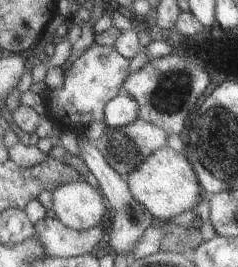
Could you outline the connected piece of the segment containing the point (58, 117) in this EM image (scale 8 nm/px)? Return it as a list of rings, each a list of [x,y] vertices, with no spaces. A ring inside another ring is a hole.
[[[92,41],[90,46],[80,56],[74,58],[70,66],[63,71],[62,86],[56,90],[47,90],[49,93],[43,100],[44,116],[48,115],[47,118],[57,129],[70,130],[71,132],[76,132],[75,129],[84,130],[90,123],[102,121],[103,106],[122,91],[121,84],[129,75],[128,62],[129,59],[120,56],[114,50],[113,45],[98,45]]]

